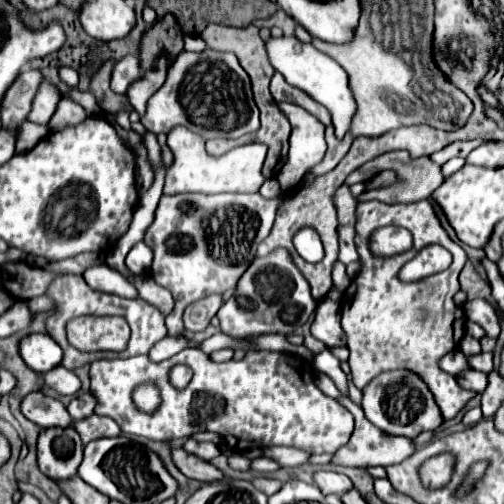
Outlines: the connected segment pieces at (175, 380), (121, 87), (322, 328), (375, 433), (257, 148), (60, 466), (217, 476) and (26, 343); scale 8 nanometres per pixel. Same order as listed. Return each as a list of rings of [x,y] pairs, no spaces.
[[[178,364],[170,370],[170,384],[176,388],[176,390],[182,390],[188,382],[190,382],[190,376],[192,376],[192,370],[184,364]]]
[[[128,54],[116,62],[116,66],[112,70],[112,78],[110,78],[110,88],[116,94],[124,94],[126,88],[130,86],[130,82],[140,76],[142,76],[142,70],[138,66],[138,56]]]
[[[326,296],[315,310],[311,334],[327,347],[346,347],[346,335],[342,332],[340,321],[340,304]]]
[[[342,396],[338,398],[340,406],[344,406],[352,416],[354,416],[354,432],[352,432],[352,438],[348,440],[346,446],[338,448],[334,452],[334,458],[332,458],[332,464],[342,464],[342,466],[390,466],[394,462],[402,462],[404,458],[408,458],[410,454],[414,454],[414,444],[410,438],[404,438],[404,436],[392,436],[392,434],[386,434],[382,430],[378,430],[372,422],[366,420],[364,416],[364,410],[354,404],[348,396]]]
[[[174,126],[166,138],[168,148],[174,154],[172,166],[166,170],[164,194],[180,192],[202,192],[202,194],[220,194],[220,192],[258,192],[264,184],[262,162],[266,156],[264,144],[246,144],[238,146],[222,156],[210,156],[204,148],[204,138],[186,130],[186,126]]]
[[[74,426],[46,428],[38,434],[38,466],[46,476],[54,480],[66,480],[78,472],[82,450],[84,444]]]
[[[172,448],[172,458],[174,458],[174,464],[178,466],[178,470],[186,478],[194,478],[194,480],[200,480],[200,482],[222,480],[222,472],[218,468],[214,468],[210,462],[196,458],[194,454],[188,454],[184,448]]]
[[[28,334],[18,342],[18,352],[26,366],[36,372],[48,372],[62,360],[60,346],[48,334]]]

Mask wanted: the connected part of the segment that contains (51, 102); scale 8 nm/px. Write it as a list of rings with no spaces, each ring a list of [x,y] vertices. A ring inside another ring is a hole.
[[[44,80],[36,98],[34,98],[32,112],[30,112],[28,120],[34,122],[34,124],[48,124],[56,106],[58,106],[58,102],[60,102],[58,88],[50,80]]]

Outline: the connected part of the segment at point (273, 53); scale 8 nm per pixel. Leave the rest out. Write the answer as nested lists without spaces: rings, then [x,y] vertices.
[[[270,36],[266,42],[266,52],[268,52],[270,64],[274,64],[274,70],[280,72],[288,84],[304,90],[316,102],[320,102],[322,106],[326,106],[330,110],[332,124],[336,128],[336,138],[342,140],[346,130],[350,128],[350,120],[356,112],[356,102],[348,88],[348,74],[342,70],[342,66],[336,60],[332,60],[330,56],[326,56],[324,52],[316,50],[312,44],[300,42],[294,36],[280,36],[280,38]]]

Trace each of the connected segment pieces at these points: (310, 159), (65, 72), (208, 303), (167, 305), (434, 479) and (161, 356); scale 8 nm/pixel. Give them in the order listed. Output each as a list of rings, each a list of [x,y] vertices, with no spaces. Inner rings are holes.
[[[278,102],[278,108],[284,112],[284,116],[288,116],[292,126],[288,160],[276,176],[282,190],[288,192],[300,184],[300,180],[314,164],[324,158],[326,142],[322,122],[318,122],[318,118],[314,118],[310,112],[290,102]]]
[[[58,68],[58,78],[66,84],[66,86],[70,86],[70,88],[76,88],[78,86],[78,72],[76,70],[72,70],[72,68]]]
[[[210,296],[210,298],[204,298],[204,300],[198,300],[198,302],[190,304],[184,312],[186,330],[190,330],[190,332],[204,330],[210,324],[212,316],[216,316],[220,306],[222,306],[220,296]]]
[[[136,274],[134,276],[134,286],[140,294],[140,298],[144,298],[150,304],[156,304],[164,314],[170,314],[170,310],[174,308],[174,300],[172,294],[158,286],[148,274]]]
[[[442,452],[434,458],[428,458],[420,466],[420,480],[426,488],[442,488],[446,482],[450,482],[454,472],[454,454]]]
[[[166,336],[166,338],[162,338],[158,344],[154,344],[154,346],[150,348],[148,358],[150,358],[152,362],[160,362],[160,360],[166,360],[166,358],[178,354],[178,352],[184,350],[184,348],[196,348],[196,346],[198,346],[198,344],[196,344],[194,340],[186,340],[186,338],[180,340],[180,338],[178,338],[178,342],[174,342],[174,338]]]

